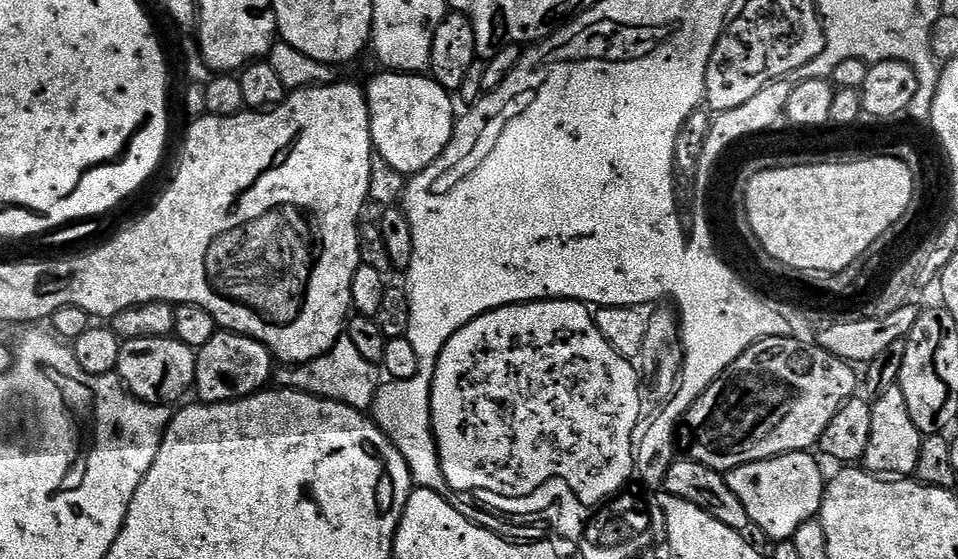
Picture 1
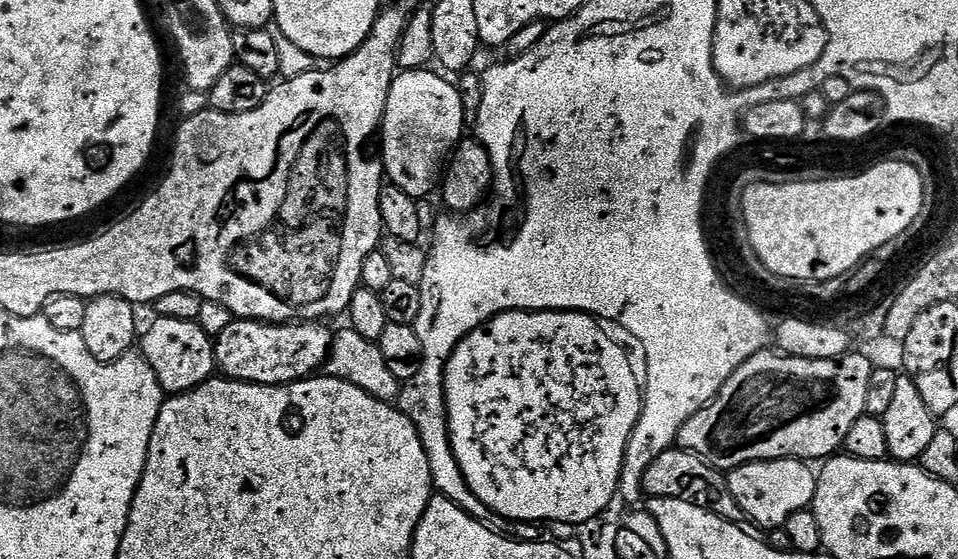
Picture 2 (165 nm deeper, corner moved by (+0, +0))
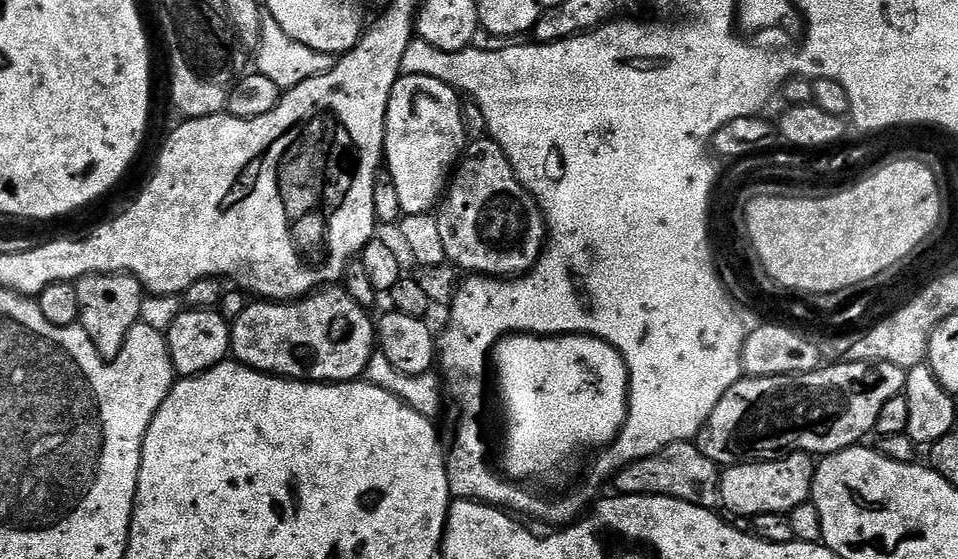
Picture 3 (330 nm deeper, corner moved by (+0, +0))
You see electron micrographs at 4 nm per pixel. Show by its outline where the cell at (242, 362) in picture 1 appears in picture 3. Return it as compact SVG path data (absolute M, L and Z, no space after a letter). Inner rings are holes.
M332 286L325 287L323 290L317 290L301 299L291 302L252 302L245 312L239 318L231 321L230 331L232 334L232 343L230 352L239 363L248 368L257 368L260 372L270 372L277 376L282 376L290 380L306 380L309 382L319 382L322 384L331 384L333 382L356 382L365 375L368 368L368 362L372 353L378 344L378 332L374 327L374 320L371 320L369 309L364 308L354 298L350 298L348 293L343 290L337 290Z

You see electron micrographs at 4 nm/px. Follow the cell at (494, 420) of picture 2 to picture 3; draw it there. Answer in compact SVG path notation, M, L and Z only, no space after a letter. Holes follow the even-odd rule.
M509 334L496 343L494 349L494 372L500 383L500 396L504 399L504 424L508 432L508 472L516 472L516 476L548 473L559 460L564 460L572 448L580 448L580 444L600 444L600 440L608 440L616 428L620 428L620 420L624 420L624 408L630 403L628 399L628 367L616 360L616 348L604 348L604 344L596 344L596 340L564 340L561 336L533 336L531 334Z

